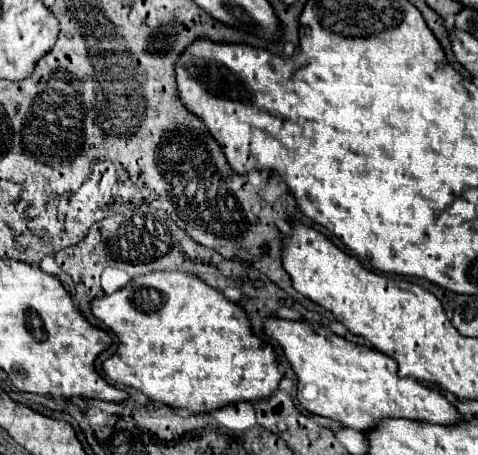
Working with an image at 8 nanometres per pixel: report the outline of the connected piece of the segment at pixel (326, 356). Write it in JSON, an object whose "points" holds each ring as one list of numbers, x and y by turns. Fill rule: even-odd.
{"points":[[269,317,263,321,263,333,269,341,277,341,283,347,283,353,285,353,287,361,291,363,291,369,297,377,297,399,299,399,301,407,307,409,309,413,335,419,341,425,357,429,357,431,371,429,383,417,405,417,405,419,427,421,427,423,433,421,437,425,451,425,461,419,461,415,457,415,455,407,439,391,433,391,433,389,417,383,411,377,399,377,397,363,389,355,379,353,377,349,367,347,367,345,351,343,345,337,333,333,331,329,327,329,323,325,315,327,309,321,287,321,281,317]]}

